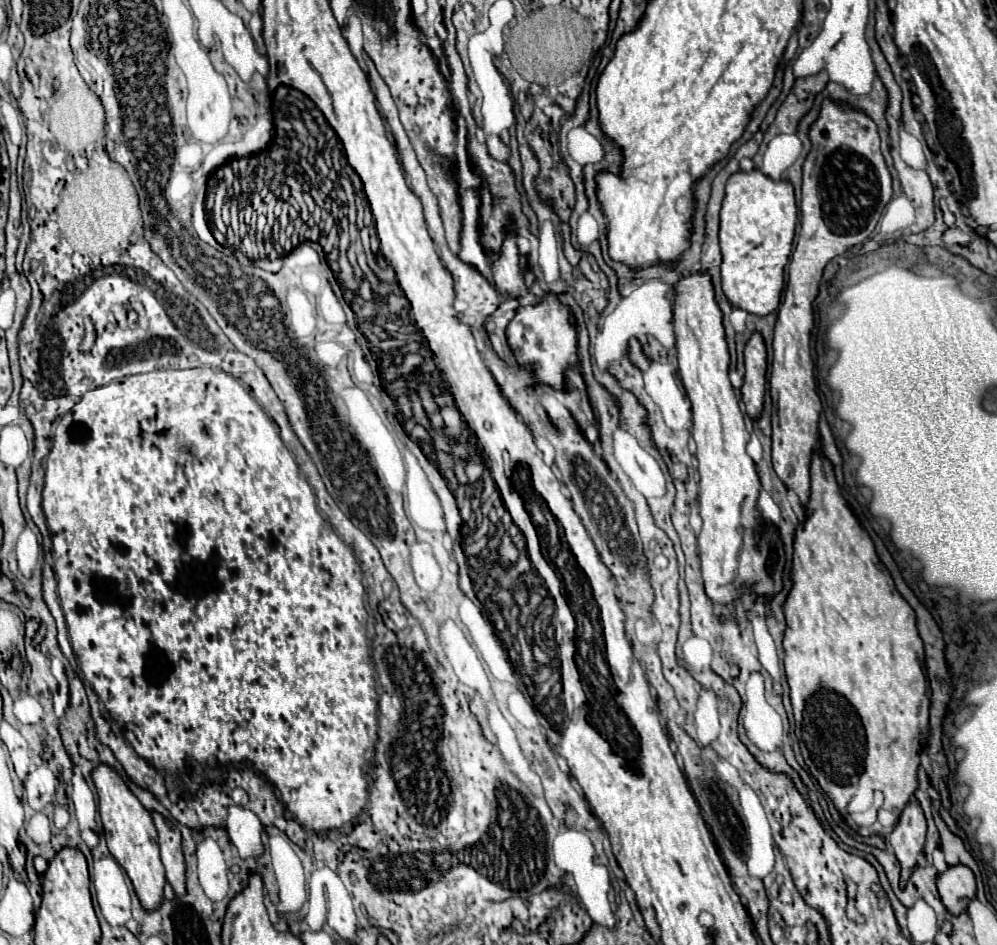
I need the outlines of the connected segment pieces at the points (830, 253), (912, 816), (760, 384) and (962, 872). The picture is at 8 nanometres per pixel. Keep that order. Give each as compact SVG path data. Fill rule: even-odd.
M826 100L820 118L810 130L812 150L804 162L802 180L802 224L796 250L788 268L784 302L774 326L774 360L770 374L772 396L772 464L788 490L796 492L806 506L810 494L810 460L818 446L820 398L814 384L814 362L810 356L810 332L814 326L812 302L826 262L868 240L892 196L892 178L880 154L876 124L854 108L842 108Z
M912 800L904 808L894 832L888 836L888 842L894 848L894 854L902 866L900 888L906 886L914 868L918 866L920 854L924 852L924 838L926 838L926 818L920 810L920 804Z
M758 332L752 334L752 338L746 342L744 362L746 362L746 374L744 384L740 388L742 404L746 416L750 420L758 420L764 408L764 390L766 390L766 348Z
M952 866L938 876L938 894L946 910L954 916L968 908L968 902L976 896L976 880L968 866Z

